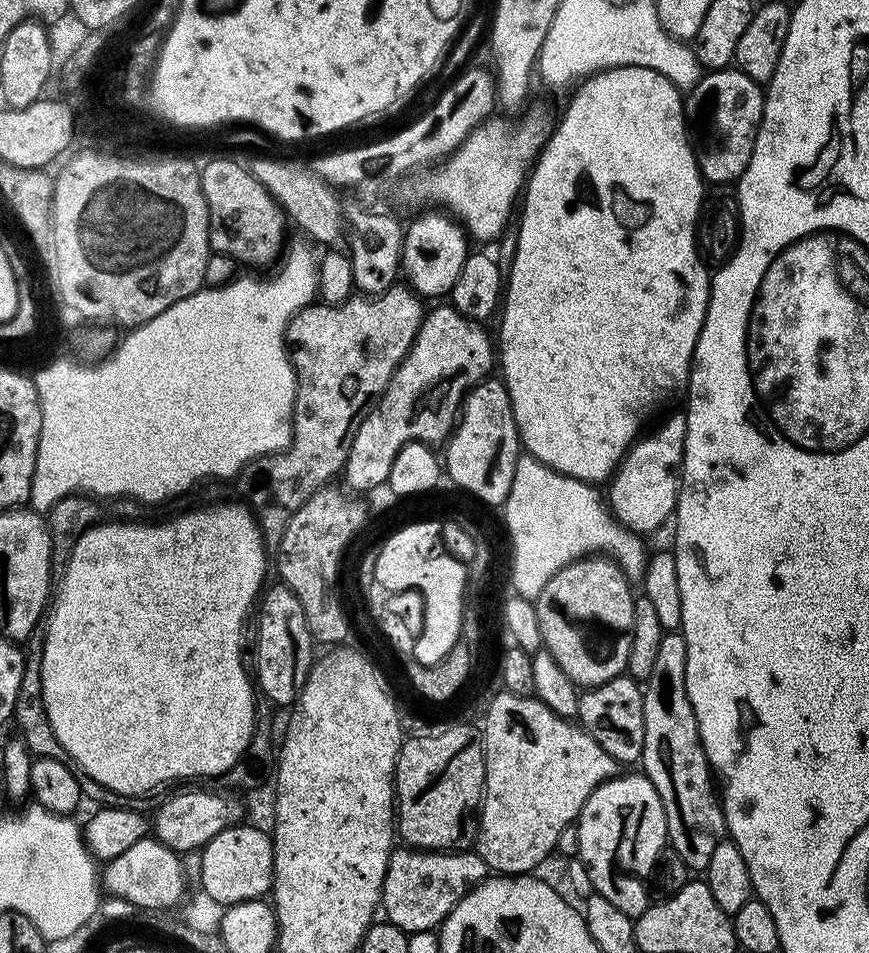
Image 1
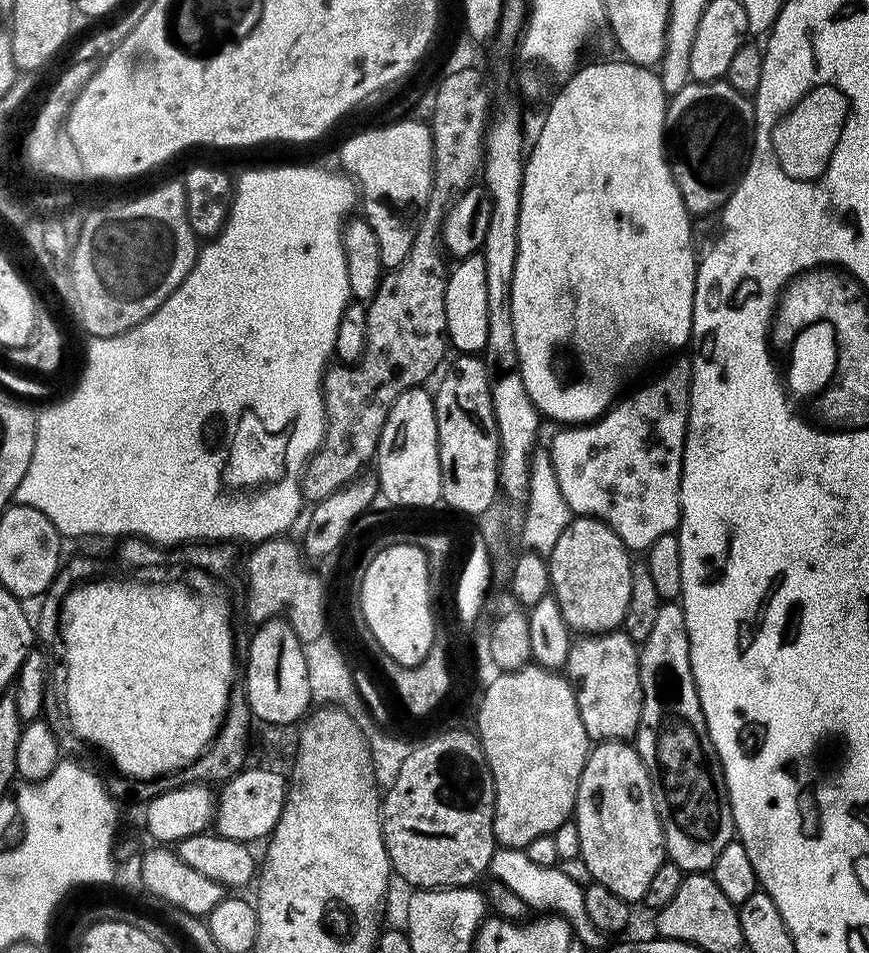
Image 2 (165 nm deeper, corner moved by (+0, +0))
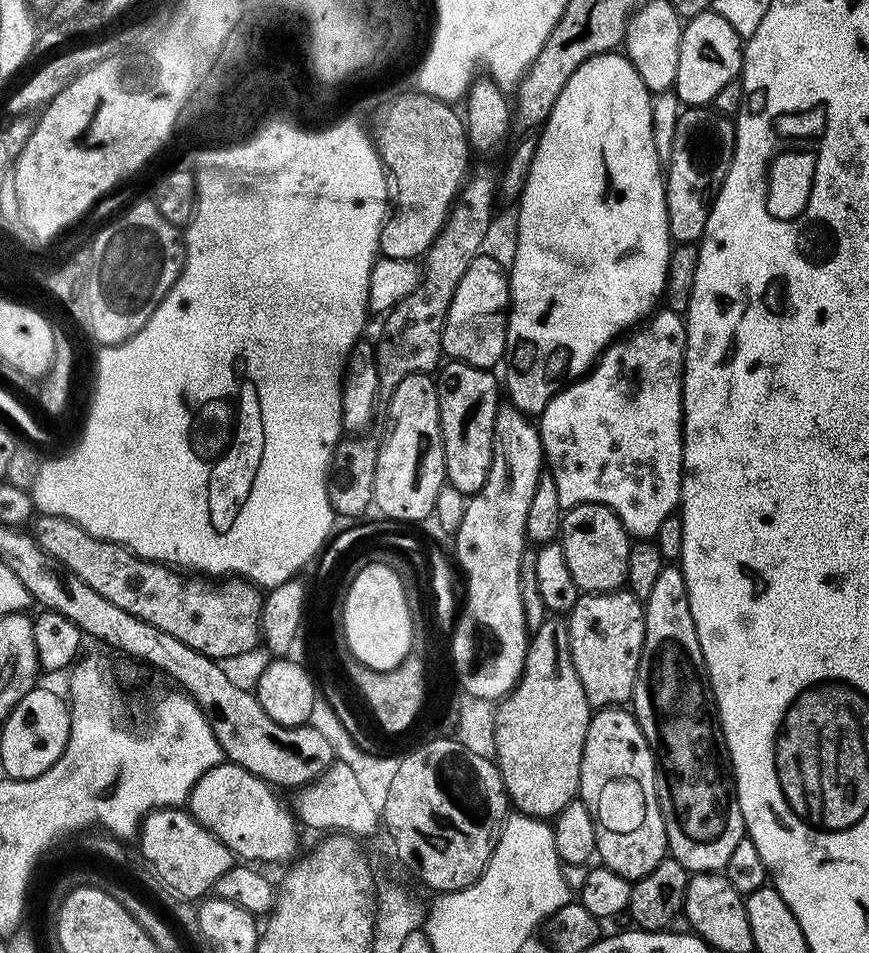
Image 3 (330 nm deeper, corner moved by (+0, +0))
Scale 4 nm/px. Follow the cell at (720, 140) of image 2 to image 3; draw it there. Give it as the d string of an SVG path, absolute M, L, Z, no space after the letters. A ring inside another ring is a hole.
M688 106L681 111L674 129L673 146L670 158L666 163L666 214L668 229L676 244L696 244L704 236L706 222L712 213L712 204L720 193L722 182L730 170L732 155L736 149L736 125L727 115L708 106Z

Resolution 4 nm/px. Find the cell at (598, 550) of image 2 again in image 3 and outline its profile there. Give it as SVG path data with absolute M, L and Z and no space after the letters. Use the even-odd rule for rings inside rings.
M579 504L573 508L567 509L563 513L560 522L560 534L558 543L562 546L562 550L566 554L566 566L570 566L570 574L574 574L574 582L580 587L581 593L586 592L615 592L625 587L628 578L628 555L630 554L630 537L628 531L622 526L622 522L618 518L618 514L614 514L614 510L610 510L605 504Z

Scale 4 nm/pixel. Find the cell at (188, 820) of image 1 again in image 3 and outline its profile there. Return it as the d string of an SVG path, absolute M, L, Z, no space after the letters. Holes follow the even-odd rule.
M333 761L318 779L299 789L291 801L291 809L299 823L321 832L339 832L354 838L373 837L380 828L380 814L374 810L359 782L355 773L347 764Z

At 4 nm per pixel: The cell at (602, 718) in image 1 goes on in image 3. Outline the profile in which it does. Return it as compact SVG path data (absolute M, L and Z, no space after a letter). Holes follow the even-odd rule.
M627 590L586 592L578 598L566 619L570 634L570 658L588 704L594 710L627 705L638 678L646 634L643 603Z

